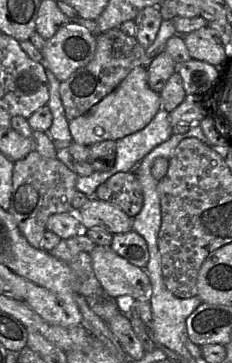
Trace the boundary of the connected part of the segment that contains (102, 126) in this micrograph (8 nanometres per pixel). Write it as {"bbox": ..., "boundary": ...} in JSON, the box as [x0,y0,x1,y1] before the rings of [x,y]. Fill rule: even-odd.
{"bbox":[68,65,160,146],"boundary":[[[140,65],[132,69],[117,88],[87,113],[71,120],[68,127],[73,142],[80,145],[91,146],[106,140],[117,141],[143,129],[160,109],[160,95],[150,89],[147,68]]]}

